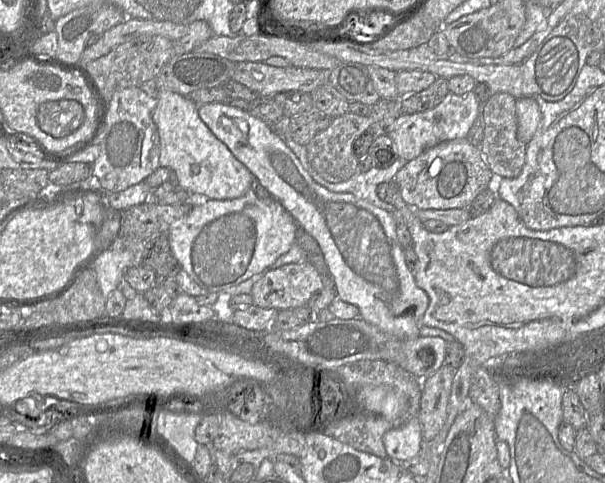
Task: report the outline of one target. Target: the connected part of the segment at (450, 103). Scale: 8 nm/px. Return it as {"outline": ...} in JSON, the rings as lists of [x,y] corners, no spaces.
{"outline":[[[449,92],[434,108],[414,114],[401,114],[388,136],[392,140],[398,157],[411,161],[425,150],[442,142],[466,138],[475,121],[480,117],[481,103],[474,92],[457,95]]]}

